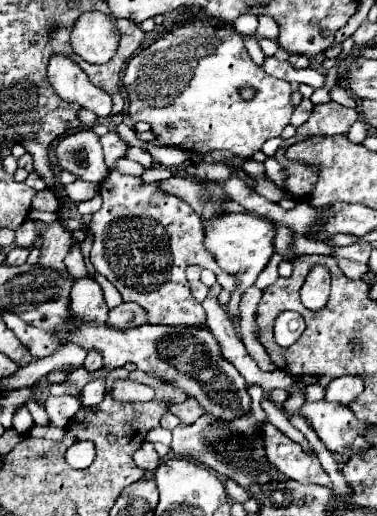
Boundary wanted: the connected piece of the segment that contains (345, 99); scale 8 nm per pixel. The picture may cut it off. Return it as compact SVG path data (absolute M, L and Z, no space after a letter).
M334 86L334 90L332 90L332 100L334 102L338 102L338 104L344 104L344 106L348 106L348 108L358 108L358 102L346 92L346 90L342 90L342 88L336 88Z

